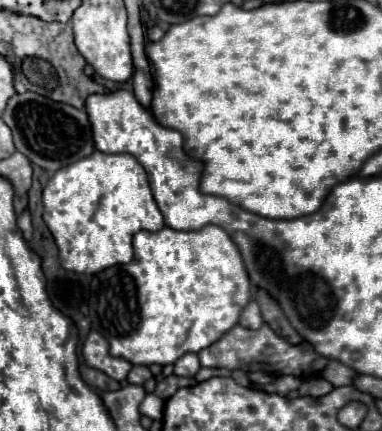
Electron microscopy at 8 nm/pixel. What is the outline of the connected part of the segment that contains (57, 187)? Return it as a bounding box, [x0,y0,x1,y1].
[44,151,164,275]

